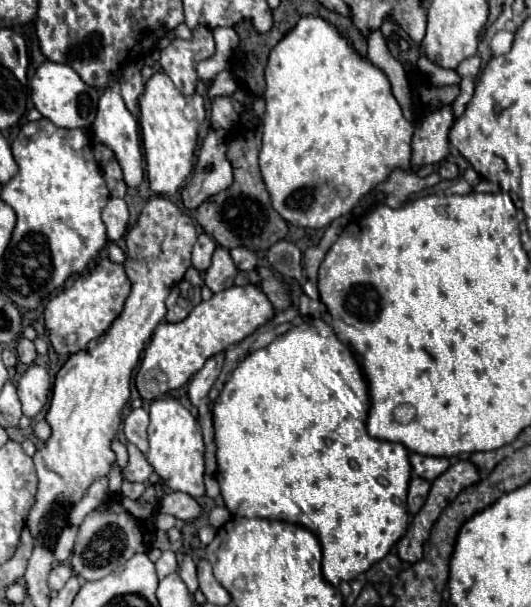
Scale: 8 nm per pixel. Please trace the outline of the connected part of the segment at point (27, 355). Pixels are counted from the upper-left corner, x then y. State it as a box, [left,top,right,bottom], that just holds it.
[17,337,37,365]

